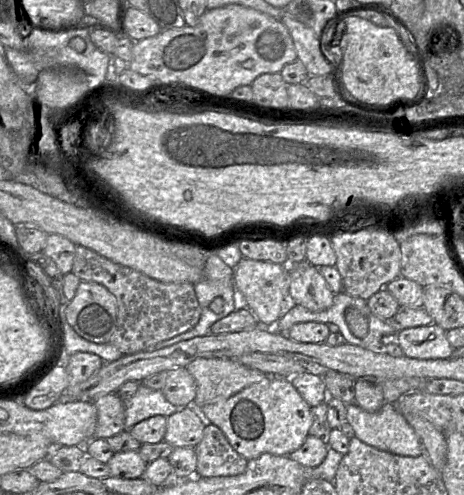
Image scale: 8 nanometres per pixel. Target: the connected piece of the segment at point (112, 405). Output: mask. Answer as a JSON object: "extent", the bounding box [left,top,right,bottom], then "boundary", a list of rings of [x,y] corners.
{"extent":[94,393,125,439],"boundary":[[[117,393],[100,396],[94,404],[98,416],[94,438],[109,439],[125,430],[125,405]]]}

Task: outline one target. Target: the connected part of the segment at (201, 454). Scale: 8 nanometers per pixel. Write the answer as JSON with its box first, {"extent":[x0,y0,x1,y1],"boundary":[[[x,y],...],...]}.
{"extent":[195,423,248,477],"boundary":[[[207,423],[201,442],[195,447],[197,455],[196,475],[198,477],[237,476],[245,472],[248,460],[236,452],[222,430],[212,423]]]}

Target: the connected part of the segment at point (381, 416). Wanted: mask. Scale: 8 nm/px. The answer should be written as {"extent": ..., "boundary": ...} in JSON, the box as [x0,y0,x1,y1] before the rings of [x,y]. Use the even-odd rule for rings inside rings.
{"extent":[347,402,423,457],"boundary":[[[355,402],[347,405],[347,422],[355,431],[355,437],[366,444],[403,456],[417,457],[423,454],[422,442],[409,425],[395,403],[385,403],[377,412],[368,412]]]}

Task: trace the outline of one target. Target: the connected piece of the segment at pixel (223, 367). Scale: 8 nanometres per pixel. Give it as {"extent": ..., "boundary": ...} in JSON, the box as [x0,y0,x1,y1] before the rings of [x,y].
{"extent":[187,358,270,407],"boundary":[[[197,358],[187,367],[197,384],[194,407],[225,400],[270,376],[249,368],[237,359]]]}

